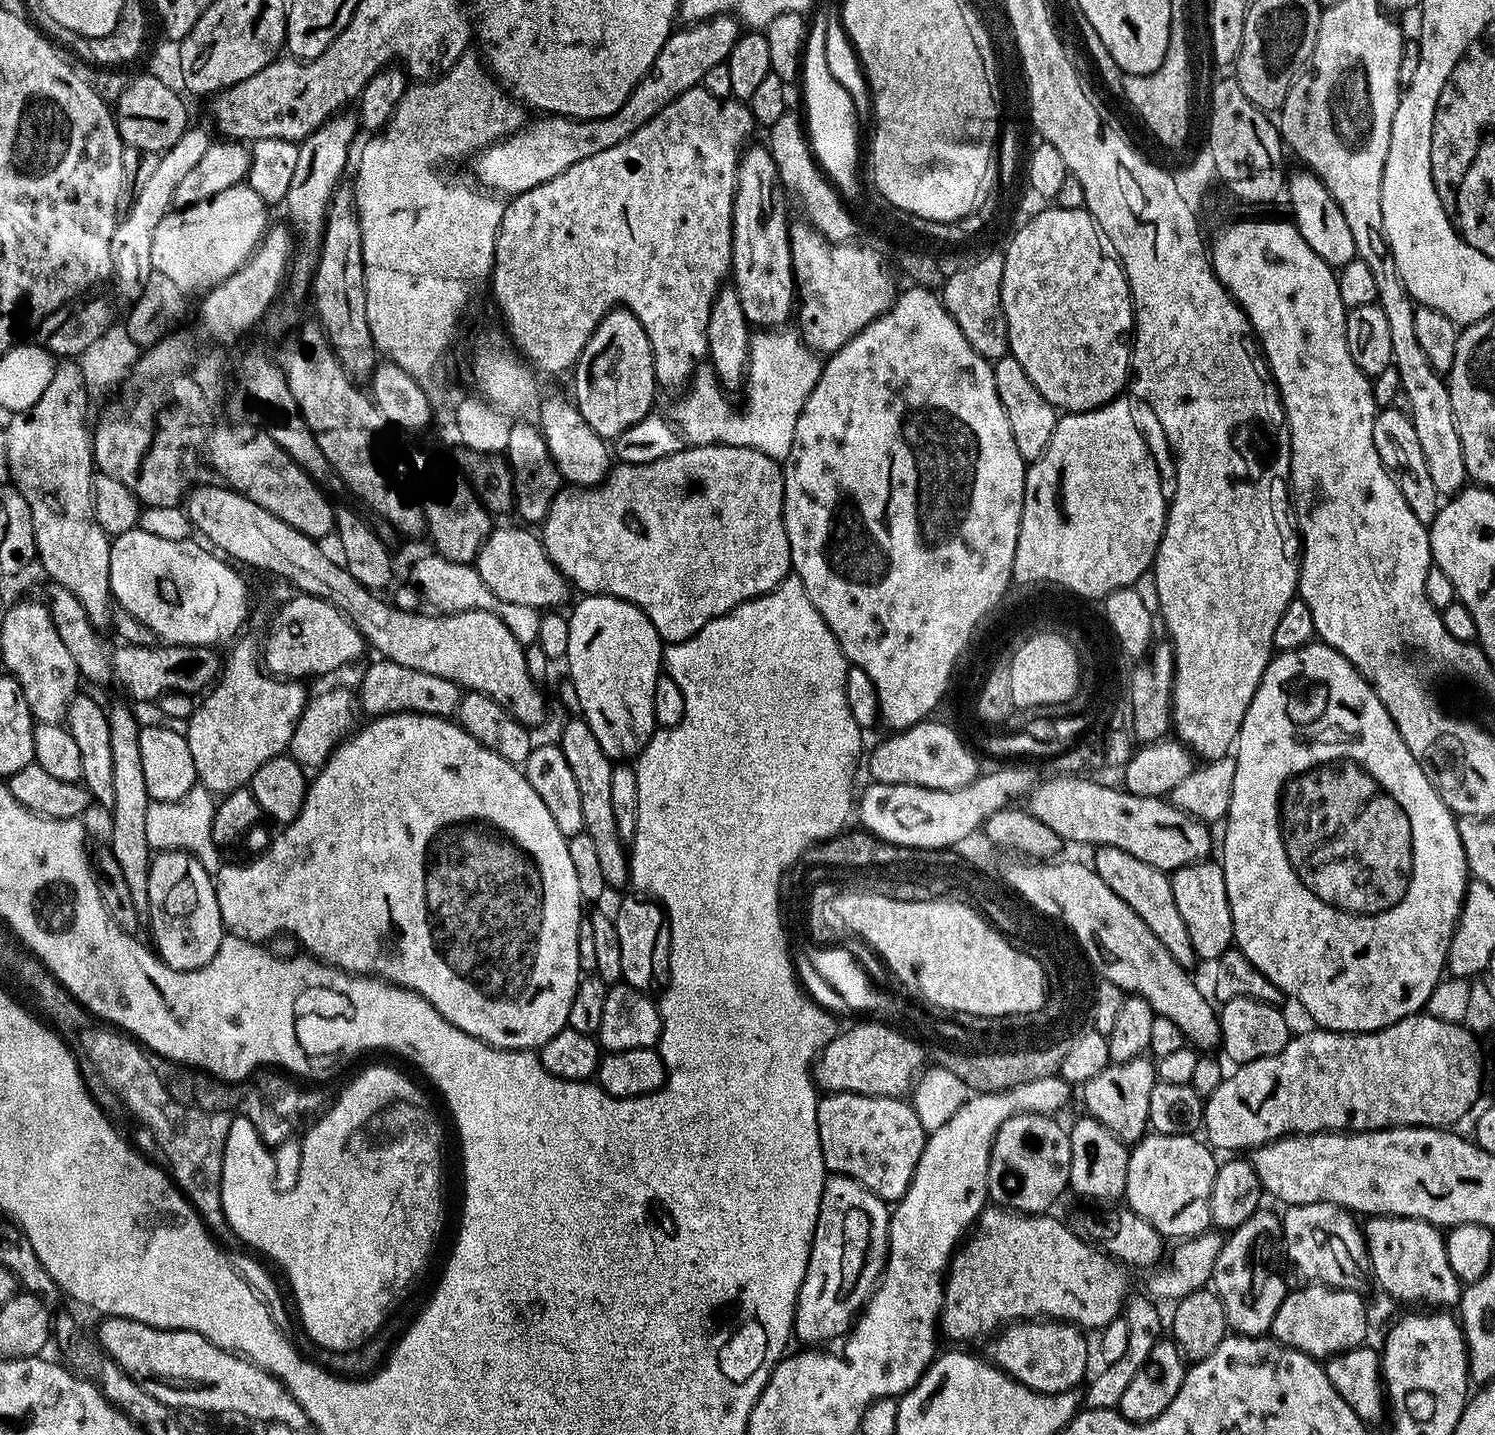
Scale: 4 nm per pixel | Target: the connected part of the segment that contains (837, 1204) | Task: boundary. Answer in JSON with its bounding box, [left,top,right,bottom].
[794,1175,890,1346]

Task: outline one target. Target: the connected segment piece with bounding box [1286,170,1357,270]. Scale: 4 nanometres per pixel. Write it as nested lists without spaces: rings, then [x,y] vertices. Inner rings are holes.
[[[1299,170],[1292,175],[1286,182],[1286,196],[1290,198],[1292,206],[1292,222],[1297,230],[1302,234],[1302,238],[1309,243],[1310,248],[1333,269],[1343,268],[1346,262],[1350,262],[1357,257],[1355,240],[1350,231],[1346,216],[1342,213],[1325,184],[1312,172]]]

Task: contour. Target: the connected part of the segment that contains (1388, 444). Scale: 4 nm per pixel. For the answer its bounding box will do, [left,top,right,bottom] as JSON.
[1374,406,1438,525]

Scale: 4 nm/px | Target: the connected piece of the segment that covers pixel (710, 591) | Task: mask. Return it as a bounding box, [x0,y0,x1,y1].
[542,444,792,616]

